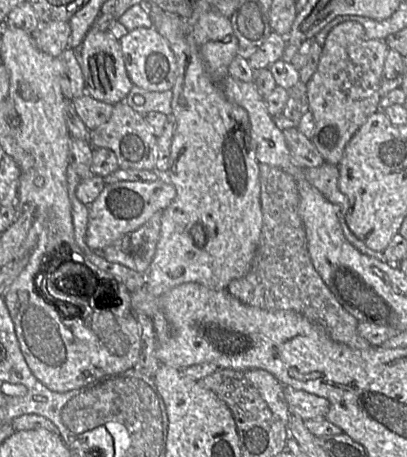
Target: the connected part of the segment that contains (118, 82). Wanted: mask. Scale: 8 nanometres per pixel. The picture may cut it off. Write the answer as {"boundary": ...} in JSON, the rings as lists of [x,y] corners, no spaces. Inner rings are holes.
{"boundary":[[[92,27],[85,35],[81,45],[74,48],[85,79],[84,93],[108,104],[123,101],[134,87],[126,68],[119,39],[110,32]]]}

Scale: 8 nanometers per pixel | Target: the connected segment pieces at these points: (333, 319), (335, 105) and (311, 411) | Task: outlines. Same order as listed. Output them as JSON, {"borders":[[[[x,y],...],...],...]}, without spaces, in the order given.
{"borders":[[[[266,164],[259,165],[263,223],[247,273],[233,279],[226,290],[241,303],[265,310],[290,310],[323,328],[336,342],[356,349],[371,347],[359,336],[359,321],[335,300],[311,261],[306,232],[299,215],[299,192],[293,177]]],[[[343,22],[335,26],[327,35],[319,59],[318,67],[307,83],[309,112],[314,119],[314,129],[310,138],[326,163],[338,165],[347,143],[368,118],[379,111],[379,85],[389,47],[383,40],[366,38],[364,28],[357,22]]],[[[284,386],[283,394],[290,414],[303,421],[325,418],[329,409],[329,401],[318,395]]]]}

